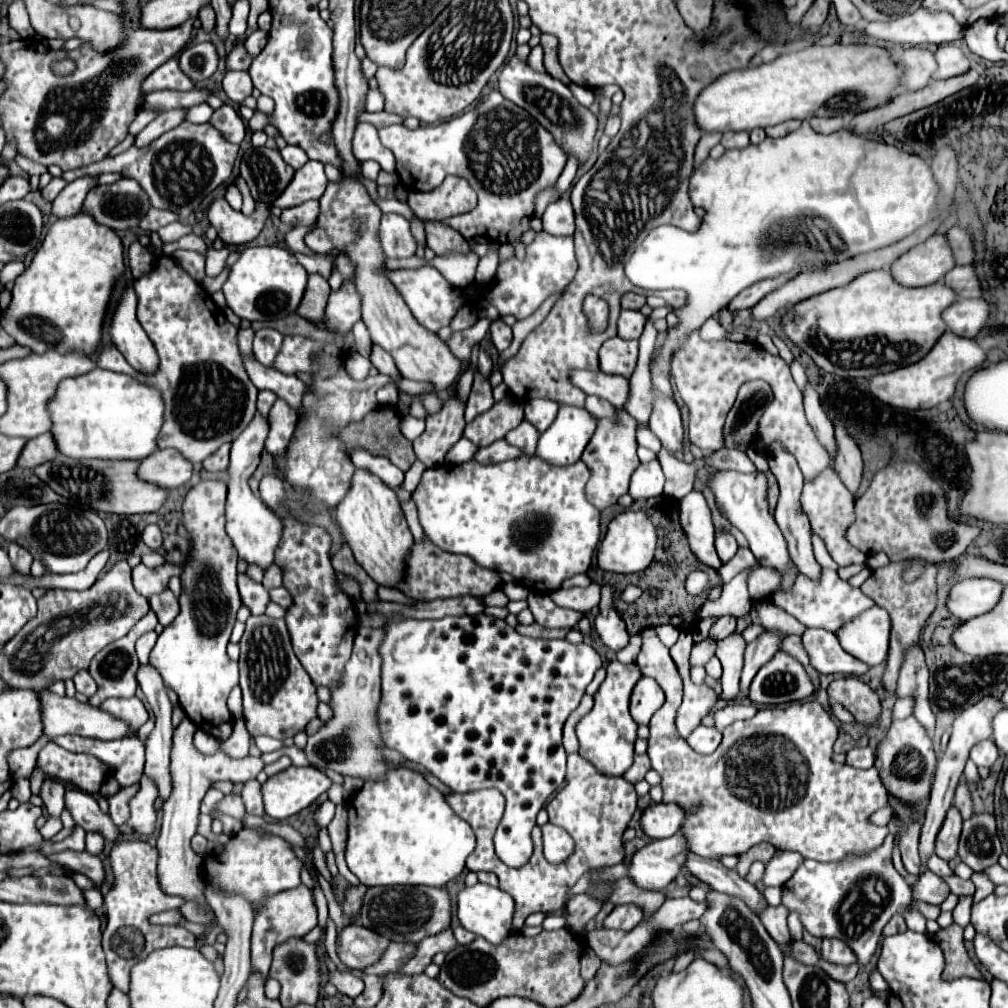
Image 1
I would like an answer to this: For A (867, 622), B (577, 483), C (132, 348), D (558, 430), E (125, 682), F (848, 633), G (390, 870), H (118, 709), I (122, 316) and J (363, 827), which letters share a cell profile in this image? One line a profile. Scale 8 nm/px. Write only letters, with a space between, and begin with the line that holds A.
A F
B
C I
D
E
G J
H

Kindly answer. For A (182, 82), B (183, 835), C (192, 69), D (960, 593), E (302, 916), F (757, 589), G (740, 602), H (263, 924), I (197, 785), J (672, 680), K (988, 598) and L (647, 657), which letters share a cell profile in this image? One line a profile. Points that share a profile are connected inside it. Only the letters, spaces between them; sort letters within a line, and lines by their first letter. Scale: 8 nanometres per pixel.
A
B I
C
D K
E H
F
G
J L

